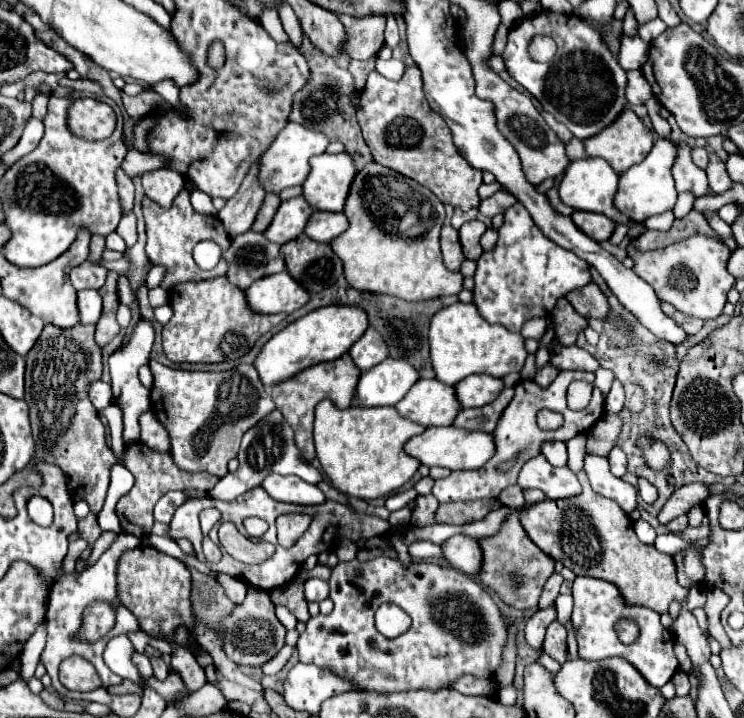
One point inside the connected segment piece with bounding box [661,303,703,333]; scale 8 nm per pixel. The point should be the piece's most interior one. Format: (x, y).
(691, 324)

